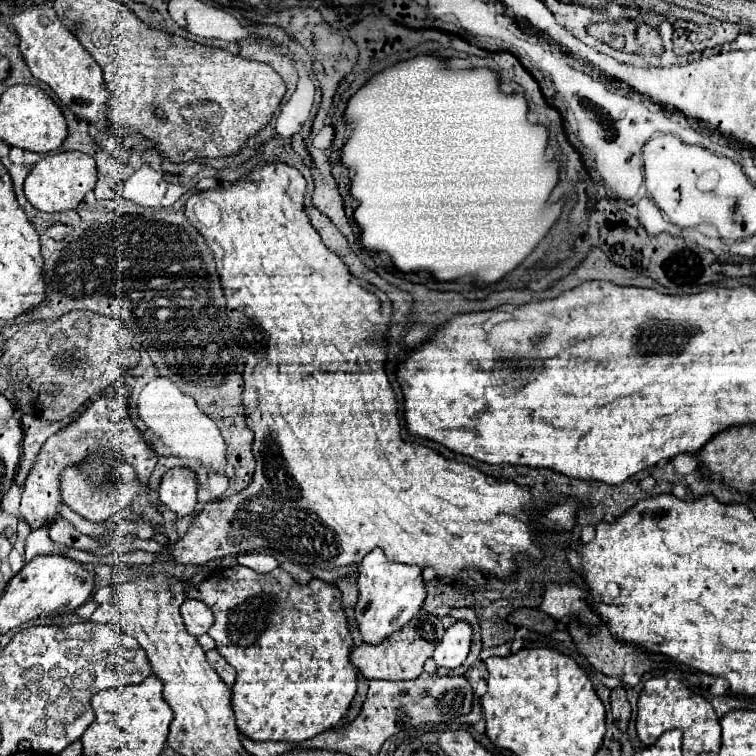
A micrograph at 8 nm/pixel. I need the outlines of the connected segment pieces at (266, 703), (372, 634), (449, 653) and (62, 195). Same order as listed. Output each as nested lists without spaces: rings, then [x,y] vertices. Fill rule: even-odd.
[[[237,564],[233,568],[223,568],[219,572],[209,574],[201,584],[189,588],[187,598],[195,598],[195,600],[205,602],[211,608],[211,612],[215,614],[215,624],[211,626],[209,636],[217,642],[219,654],[237,670],[237,680],[231,688],[231,708],[233,708],[239,732],[243,732],[247,738],[251,738],[255,742],[265,742],[265,740],[269,740],[269,742],[303,742],[307,738],[313,738],[313,736],[333,728],[345,716],[345,712],[347,712],[347,708],[349,708],[349,704],[355,696],[355,690],[357,690],[357,670],[349,662],[349,654],[353,650],[353,640],[351,640],[351,632],[349,632],[349,626],[347,626],[345,612],[341,608],[341,590],[337,586],[327,584],[327,582],[317,580],[317,578],[311,580],[309,584],[297,584],[281,568],[275,568],[273,572],[267,572],[267,574],[259,574],[251,568],[245,568],[245,566]]]
[[[381,548],[371,550],[359,564],[359,600],[355,606],[355,618],[359,622],[359,630],[363,642],[379,644],[399,628],[403,628],[409,620],[413,620],[427,596],[427,588],[423,582],[423,568],[393,562],[385,556]]]
[[[457,620],[445,630],[441,644],[435,648],[433,658],[443,668],[457,668],[465,662],[473,642],[473,626],[465,620]]]
[[[63,152],[51,154],[37,162],[29,176],[25,178],[25,198],[43,212],[67,212],[75,210],[83,200],[85,194],[91,192],[97,184],[97,168],[95,160],[83,152]]]

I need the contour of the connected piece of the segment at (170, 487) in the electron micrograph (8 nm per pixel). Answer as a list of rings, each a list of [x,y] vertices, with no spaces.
[[[171,468],[163,474],[159,496],[161,502],[177,516],[187,516],[197,504],[197,474],[189,468]]]

